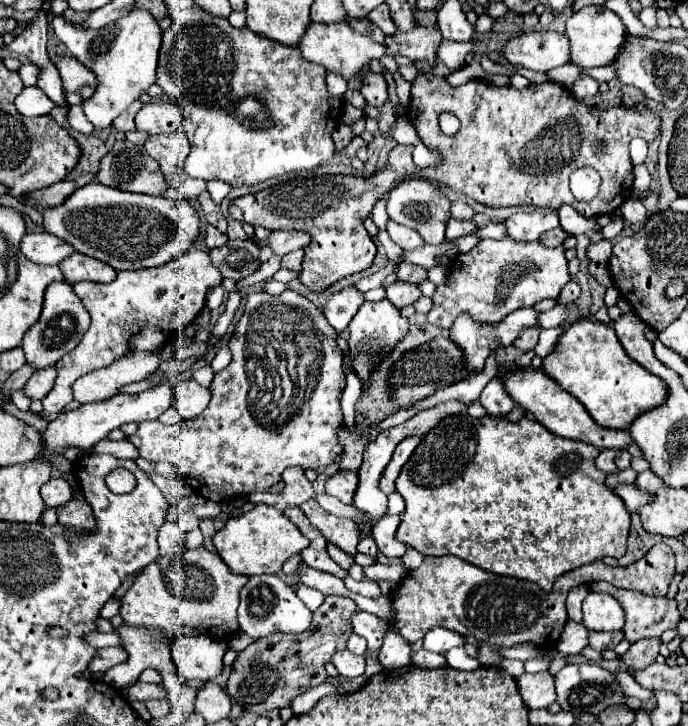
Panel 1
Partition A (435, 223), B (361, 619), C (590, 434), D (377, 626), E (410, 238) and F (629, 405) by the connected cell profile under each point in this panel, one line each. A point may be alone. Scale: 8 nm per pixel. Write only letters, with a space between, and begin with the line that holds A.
A
B D
C
E
F

